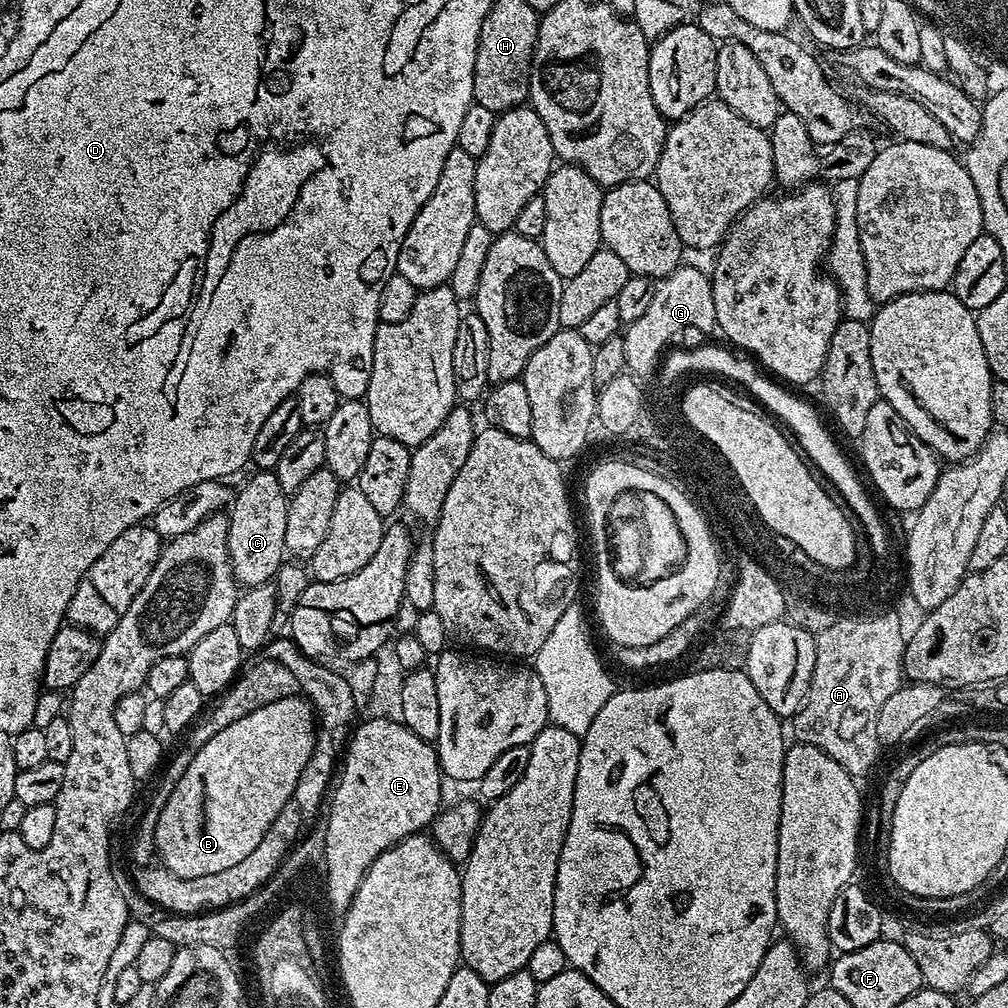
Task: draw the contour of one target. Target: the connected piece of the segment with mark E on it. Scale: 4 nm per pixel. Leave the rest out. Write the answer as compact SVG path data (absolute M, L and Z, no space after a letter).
M368 718L363 722L356 724L346 745L342 767L326 808L329 825L324 830L327 863L325 878L328 882L322 887L322 892L330 894L330 908L336 914L348 911L350 902L354 902L354 894L358 894L358 886L362 886L362 878L383 852L408 836L423 833L442 811L440 795L444 792L445 781L442 779L440 759L435 747L429 741L418 738L418 734L414 734L399 719Z

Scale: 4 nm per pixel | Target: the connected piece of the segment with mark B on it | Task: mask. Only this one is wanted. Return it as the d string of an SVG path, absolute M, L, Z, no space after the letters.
M297 694L278 698L266 706L258 706L258 710L250 710L250 714L246 714L246 718L239 718L215 734L214 738L210 739L210 742L202 746L201 749L193 751L191 753L192 761L186 769L186 774L182 775L182 778L174 786L174 792L170 794L169 801L161 810L160 817L156 822L155 855L158 857L159 863L163 864L165 868L169 868L174 874L178 874L180 880L202 878L206 874L218 874L230 866L238 866L238 862L242 862L242 858L250 855L258 846L258 842L262 842L266 830L270 830L270 826L279 821L282 810L292 799L294 786L298 786L298 778L302 778L302 770L306 770L306 762L310 762L310 754L316 745L317 735L318 717L313 709L312 701Z

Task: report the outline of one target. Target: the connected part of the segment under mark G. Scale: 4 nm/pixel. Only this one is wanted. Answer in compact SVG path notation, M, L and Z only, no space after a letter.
M681 266L675 268L669 276L656 284L654 299L650 302L650 307L642 313L642 318L638 318L632 324L623 329L622 335L626 346L625 365L627 371L637 378L652 376L657 367L662 363L662 357L671 348L695 348L707 341L711 332L715 333L716 315L714 314L714 294L712 293L712 281L709 273L700 268L687 268Z

